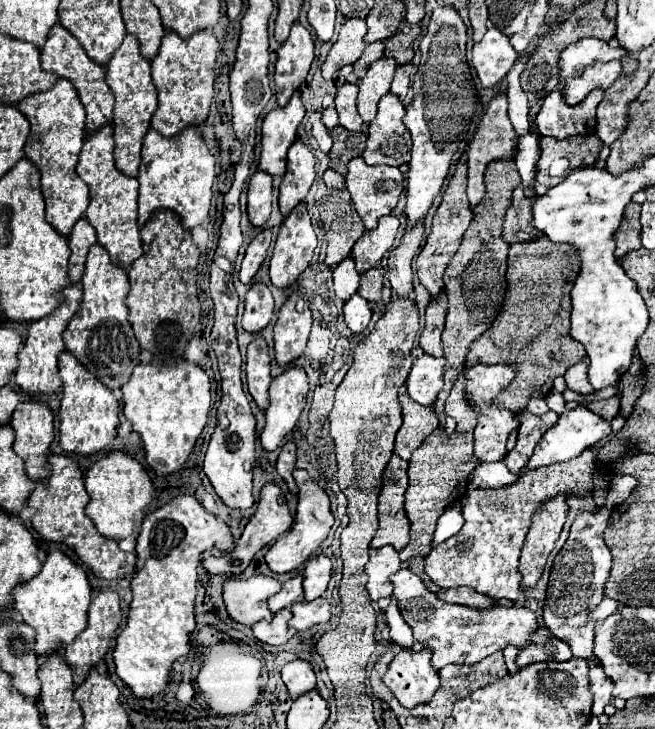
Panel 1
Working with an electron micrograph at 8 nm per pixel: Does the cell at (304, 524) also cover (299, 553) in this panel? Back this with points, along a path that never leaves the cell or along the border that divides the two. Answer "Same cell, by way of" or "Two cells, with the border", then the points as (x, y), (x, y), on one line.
Same cell, by way of (300, 547)

